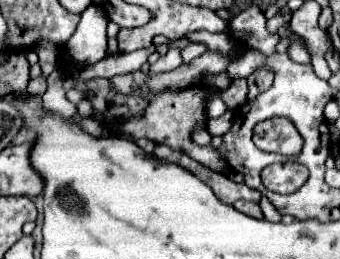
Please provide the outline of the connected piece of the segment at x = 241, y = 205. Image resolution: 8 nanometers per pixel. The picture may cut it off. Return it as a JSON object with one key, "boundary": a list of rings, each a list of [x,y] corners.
{"boundary":[[[236,201],[236,203],[234,203],[234,209],[242,211],[244,215],[250,215],[250,217],[254,217],[254,219],[262,219],[260,205],[256,205],[256,203],[248,203],[248,201]]]}

